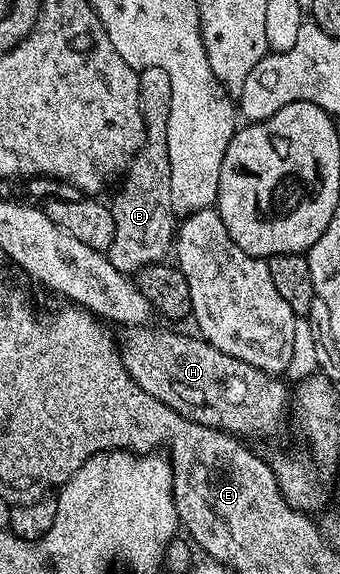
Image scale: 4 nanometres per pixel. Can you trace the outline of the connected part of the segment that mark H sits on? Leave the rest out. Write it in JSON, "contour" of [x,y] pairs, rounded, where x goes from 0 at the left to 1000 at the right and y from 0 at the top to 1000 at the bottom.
{"contour":[[[459,568],[368,570],[359,577],[365,585],[347,591],[359,636],[371,636],[388,662],[429,678],[441,692],[476,699],[559,737],[668,751],[674,758],[729,768],[741,768],[750,758],[821,754],[847,723],[847,688],[853,695],[853,681],[835,676],[832,659],[785,653],[771,643],[747,643],[747,636],[724,636],[724,629],[700,629],[700,622],[653,615],[653,608],[629,608],[629,601],[609,598],[585,582],[538,584],[529,577],[491,577]]]}

